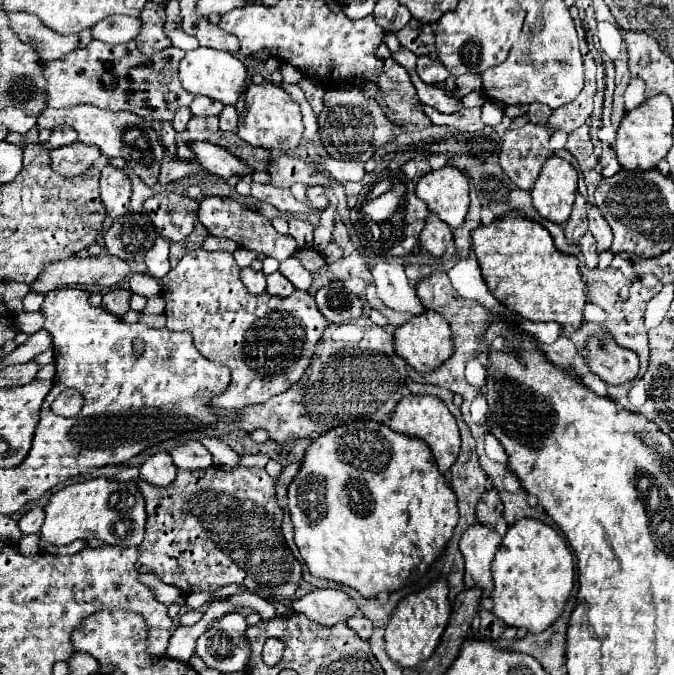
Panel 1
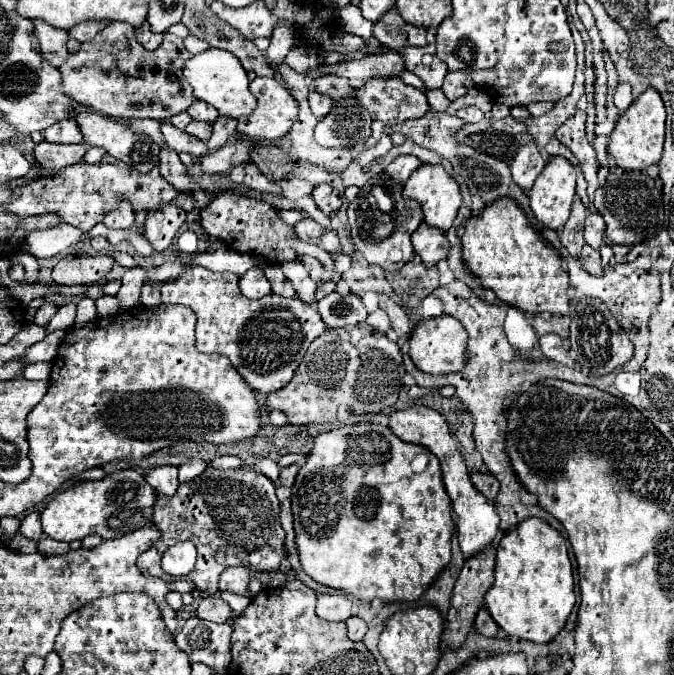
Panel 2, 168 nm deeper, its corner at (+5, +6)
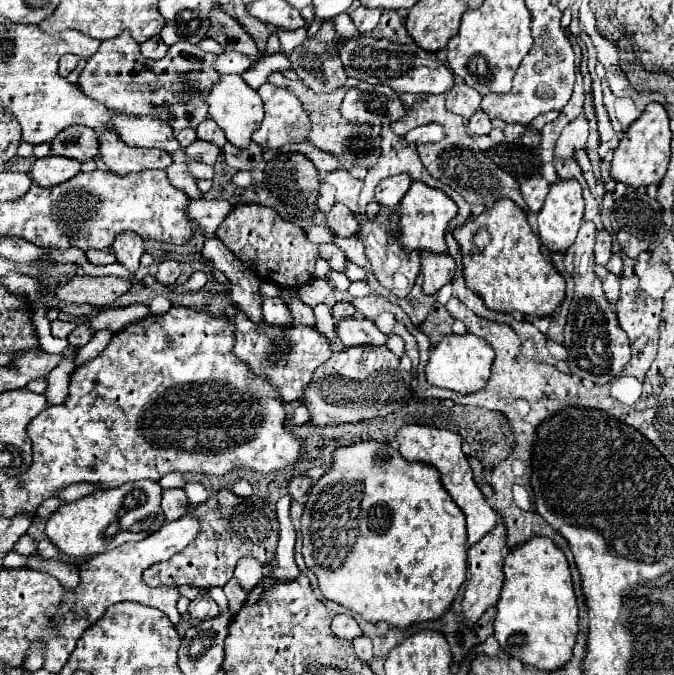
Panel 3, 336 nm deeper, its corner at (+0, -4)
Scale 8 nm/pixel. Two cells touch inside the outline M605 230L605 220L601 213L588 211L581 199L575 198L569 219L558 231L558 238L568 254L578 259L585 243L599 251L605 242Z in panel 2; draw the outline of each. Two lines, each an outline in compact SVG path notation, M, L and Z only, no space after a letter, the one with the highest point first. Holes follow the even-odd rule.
M575 198L572 203L571 213L565 226L558 231L558 238L568 251L568 254L578 259L581 257L581 251L585 245L584 224L588 209L581 199Z
M599 211L590 212L586 215L584 224L584 240L594 250L598 250L605 242L606 234L605 220Z

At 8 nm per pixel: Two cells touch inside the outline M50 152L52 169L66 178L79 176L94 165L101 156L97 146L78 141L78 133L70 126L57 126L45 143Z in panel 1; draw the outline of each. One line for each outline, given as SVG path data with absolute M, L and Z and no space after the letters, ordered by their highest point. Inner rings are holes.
M57 126L52 131L52 135L49 140L45 143L45 148L54 150L61 148L61 146L69 146L78 141L78 133L75 133L74 128L70 126Z
M80 141L49 152L52 169L66 178L83 174L101 156L97 146L87 145Z

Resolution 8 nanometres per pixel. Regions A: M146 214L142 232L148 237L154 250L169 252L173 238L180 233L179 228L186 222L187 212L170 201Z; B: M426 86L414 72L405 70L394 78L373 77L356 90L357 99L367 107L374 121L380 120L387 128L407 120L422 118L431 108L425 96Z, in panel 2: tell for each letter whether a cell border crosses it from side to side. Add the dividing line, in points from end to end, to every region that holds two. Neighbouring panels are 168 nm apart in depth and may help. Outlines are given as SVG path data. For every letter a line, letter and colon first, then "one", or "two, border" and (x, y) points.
A: one
B: two, border (395, 75), (399, 76), (408, 85), (412, 85), (423, 92)

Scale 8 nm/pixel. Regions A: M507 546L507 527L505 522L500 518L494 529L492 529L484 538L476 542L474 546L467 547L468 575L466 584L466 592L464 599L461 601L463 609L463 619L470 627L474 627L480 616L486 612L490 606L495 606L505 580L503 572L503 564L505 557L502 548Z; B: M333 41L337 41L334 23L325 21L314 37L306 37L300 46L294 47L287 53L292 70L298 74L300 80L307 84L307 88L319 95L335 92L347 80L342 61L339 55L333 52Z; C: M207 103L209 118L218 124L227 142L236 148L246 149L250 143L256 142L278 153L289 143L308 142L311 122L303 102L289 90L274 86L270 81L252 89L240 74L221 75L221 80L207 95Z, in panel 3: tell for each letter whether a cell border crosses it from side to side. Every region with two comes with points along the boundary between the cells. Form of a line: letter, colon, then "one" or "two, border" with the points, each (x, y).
A: one
B: one
C: two, border (257, 89), (264, 114), (261, 124), (253, 132), (253, 141)

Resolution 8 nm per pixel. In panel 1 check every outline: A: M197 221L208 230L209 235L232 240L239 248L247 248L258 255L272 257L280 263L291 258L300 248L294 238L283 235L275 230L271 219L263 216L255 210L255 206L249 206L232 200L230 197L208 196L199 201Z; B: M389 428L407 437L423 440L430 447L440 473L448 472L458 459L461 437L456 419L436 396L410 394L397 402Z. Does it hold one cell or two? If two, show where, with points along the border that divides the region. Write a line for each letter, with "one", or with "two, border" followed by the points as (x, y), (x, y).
A: one
B: one

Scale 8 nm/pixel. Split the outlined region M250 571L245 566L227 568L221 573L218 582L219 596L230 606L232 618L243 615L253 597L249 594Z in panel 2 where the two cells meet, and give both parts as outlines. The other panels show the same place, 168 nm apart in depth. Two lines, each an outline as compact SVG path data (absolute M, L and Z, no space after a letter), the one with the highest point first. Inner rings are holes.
M245 566L227 568L219 577L218 593L230 592L238 596L245 596L252 601L254 596L251 596L249 590L247 590L249 576L250 571Z
M230 592L220 593L219 596L230 606L232 611L232 618L235 620L239 616L243 615L243 612L247 609L247 606L252 602L245 596L238 596Z

